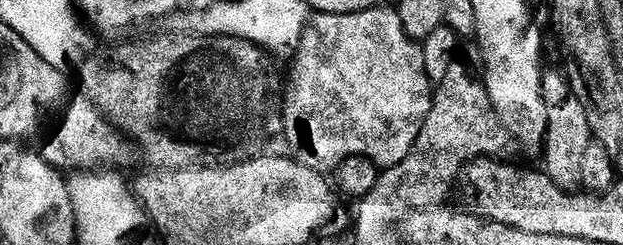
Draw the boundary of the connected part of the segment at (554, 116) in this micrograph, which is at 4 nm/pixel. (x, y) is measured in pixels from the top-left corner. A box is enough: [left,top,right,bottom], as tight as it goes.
[540,67,592,190]

